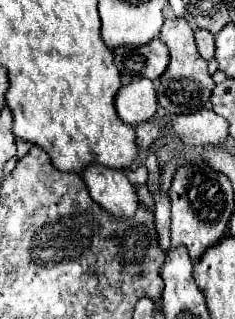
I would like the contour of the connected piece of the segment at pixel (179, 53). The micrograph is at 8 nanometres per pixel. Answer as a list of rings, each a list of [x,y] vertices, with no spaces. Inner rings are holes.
[[[168,19],[162,25],[160,39],[170,49],[170,65],[168,65],[168,71],[164,71],[164,75],[158,81],[160,83],[158,85],[158,103],[162,105],[164,111],[168,111],[172,115],[186,115],[186,113],[194,113],[196,109],[202,109],[204,103],[212,95],[214,81],[208,73],[208,63],[200,57],[200,53],[196,49],[192,27],[188,25],[186,19],[172,19],[172,21]]]

